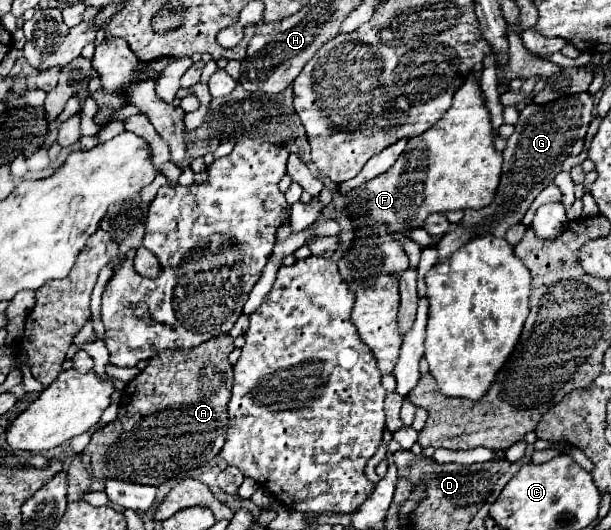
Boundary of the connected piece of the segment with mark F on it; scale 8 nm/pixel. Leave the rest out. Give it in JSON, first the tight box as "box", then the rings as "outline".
{"box":[339,77,503,375],"outline":[[[467,77],[467,81],[461,85],[461,89],[455,93],[453,105],[449,107],[449,111],[445,111],[443,117],[441,117],[431,129],[427,129],[423,135],[413,137],[413,139],[409,141],[409,149],[403,151],[403,153],[399,155],[397,163],[395,163],[387,173],[383,173],[383,175],[379,175],[379,177],[375,177],[375,179],[371,179],[371,181],[367,181],[367,183],[363,183],[361,187],[353,189],[353,193],[349,195],[349,201],[347,201],[347,207],[345,207],[345,209],[351,213],[353,221],[357,223],[357,239],[355,239],[355,247],[353,247],[351,251],[347,251],[345,257],[339,261],[339,273],[341,273],[341,277],[349,283],[351,291],[357,295],[357,301],[355,301],[355,309],[353,309],[351,321],[353,321],[353,325],[357,327],[361,341],[363,341],[363,343],[371,349],[371,353],[375,355],[377,367],[379,367],[379,371],[381,371],[383,375],[387,375],[387,373],[393,371],[395,361],[399,359],[401,343],[403,343],[401,333],[399,333],[399,327],[397,327],[397,311],[399,311],[399,281],[397,281],[397,275],[403,273],[403,271],[409,267],[409,257],[407,257],[407,253],[405,253],[405,251],[401,249],[401,245],[387,233],[387,229],[391,227],[391,229],[397,229],[399,233],[403,233],[401,229],[405,229],[405,227],[411,227],[411,229],[423,227],[423,221],[425,221],[427,215],[431,215],[431,213],[449,213],[449,211],[457,211],[457,209],[465,211],[465,209],[483,209],[483,207],[487,207],[487,205],[493,201],[493,197],[495,197],[495,189],[497,189],[497,185],[499,185],[499,173],[501,173],[501,165],[503,165],[503,157],[501,157],[501,153],[495,149],[493,139],[495,139],[495,129],[493,129],[493,125],[491,125],[491,115],[489,115],[489,109],[487,109],[487,105],[485,105],[485,97],[483,97],[483,91],[481,91],[481,83],[479,83],[477,77]]]}

